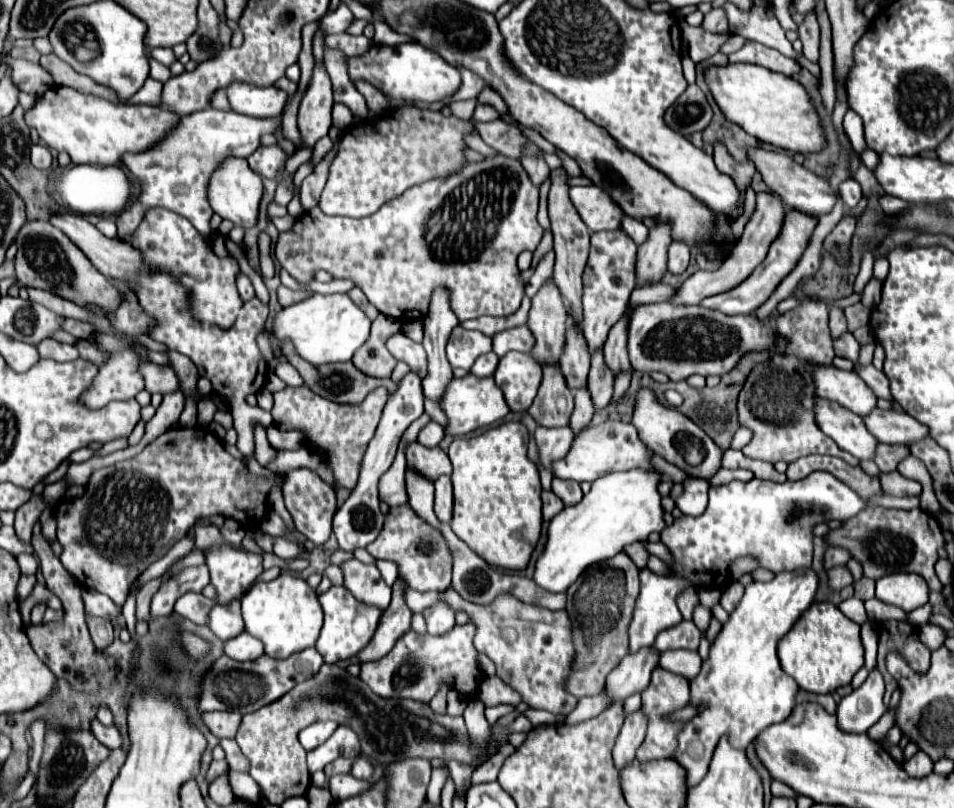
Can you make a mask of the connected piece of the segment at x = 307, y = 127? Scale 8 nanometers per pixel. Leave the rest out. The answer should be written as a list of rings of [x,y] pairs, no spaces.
[[[316,61],[312,79],[308,83],[298,111],[298,127],[304,139],[304,147],[314,145],[318,139],[328,135],[328,129],[332,125],[332,103],[334,97],[330,75],[326,71],[326,65],[322,61]]]

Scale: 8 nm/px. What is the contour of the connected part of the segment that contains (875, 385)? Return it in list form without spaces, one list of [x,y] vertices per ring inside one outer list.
[[[856,363],[856,373],[866,381],[866,385],[874,391],[874,393],[878,393],[878,397],[880,399],[886,399],[886,401],[894,401],[894,397],[892,397],[892,393],[890,393],[890,381],[888,381],[888,377],[882,373],[882,371],[878,371],[878,369],[874,369],[874,365],[868,365],[868,367],[858,367],[858,363]]]

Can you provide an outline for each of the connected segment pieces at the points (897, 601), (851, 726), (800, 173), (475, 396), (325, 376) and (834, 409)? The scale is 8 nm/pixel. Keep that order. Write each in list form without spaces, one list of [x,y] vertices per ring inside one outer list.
[[[890,573],[876,579],[876,597],[904,611],[912,611],[929,601],[929,588],[924,577],[916,573]]]
[[[874,669],[858,689],[842,697],[842,701],[838,703],[836,707],[838,727],[846,733],[866,733],[886,711],[882,695],[884,679]]]
[[[748,149],[748,157],[754,161],[756,169],[762,173],[766,185],[784,201],[790,211],[800,211],[810,217],[828,215],[836,205],[836,191],[828,183],[828,179],[812,173],[804,165],[798,165],[792,157],[784,153],[772,153],[764,149]]]
[[[466,375],[462,379],[452,379],[452,385],[448,385],[448,393],[444,395],[444,405],[440,405],[444,413],[448,415],[448,435],[466,435],[478,427],[492,425],[508,415],[508,405],[504,401],[502,391],[496,387],[492,377],[476,377],[476,375]]]
[[[286,339],[286,341],[282,343],[282,353],[286,355],[288,363],[290,363],[292,367],[296,367],[296,371],[302,375],[304,385],[306,385],[308,389],[312,389],[316,395],[326,397],[326,399],[332,399],[332,401],[336,401],[336,403],[360,403],[360,401],[364,401],[364,397],[366,397],[372,389],[376,389],[376,387],[380,387],[380,385],[388,387],[390,393],[392,393],[392,385],[394,385],[394,383],[392,383],[390,379],[376,379],[376,377],[364,375],[352,361],[348,361],[348,363],[310,365],[308,361],[304,361],[304,359],[296,353],[296,349],[294,349],[294,345],[292,345],[290,339]]]
[[[818,397],[816,415],[820,429],[834,439],[842,451],[852,453],[860,461],[872,461],[876,457],[878,439],[870,435],[864,421],[856,413]]]

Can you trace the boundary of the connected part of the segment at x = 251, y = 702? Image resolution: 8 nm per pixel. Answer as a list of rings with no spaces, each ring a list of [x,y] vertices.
[[[310,647],[300,653],[294,653],[288,659],[272,659],[272,657],[258,657],[252,663],[238,663],[230,657],[220,657],[214,661],[210,671],[200,683],[198,707],[200,711],[238,711],[238,713],[252,713],[262,705],[270,705],[272,701],[280,699],[288,693],[298,681],[304,681],[318,673],[324,659],[322,655]]]

